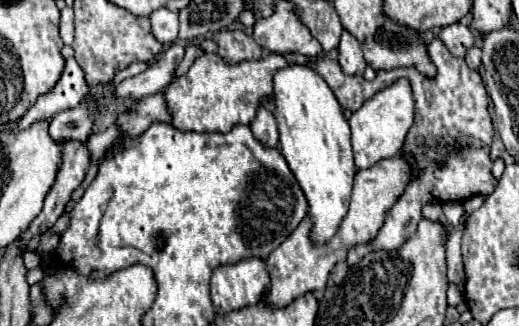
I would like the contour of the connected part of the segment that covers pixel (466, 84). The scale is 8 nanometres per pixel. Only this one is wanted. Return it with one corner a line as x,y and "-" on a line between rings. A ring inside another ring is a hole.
434,41
428,43
428,55
432,57
434,65
438,67
436,79
422,77
416,69
390,69
378,71
374,81
366,81
360,75
344,75
336,61
328,57
320,57
314,63
306,63
314,69
332,89
342,109
356,111
362,107
364,101
372,99
374,93
392,85
400,77
408,79
412,85
412,97
416,105
414,125
408,131
402,153
410,159
416,177
406,185
404,193
398,197
396,205
388,209
384,225
380,227
378,235
366,243
356,245
348,251
348,265
356,265
366,253
380,251
380,249
398,249
412,233
422,219
422,207
428,201
466,201
474,195
490,195
496,189
496,177
492,175
492,159
490,159
490,145
494,137
494,127
488,111
488,93
482,85
482,77
478,71
472,71
464,59
458,57
434,57

